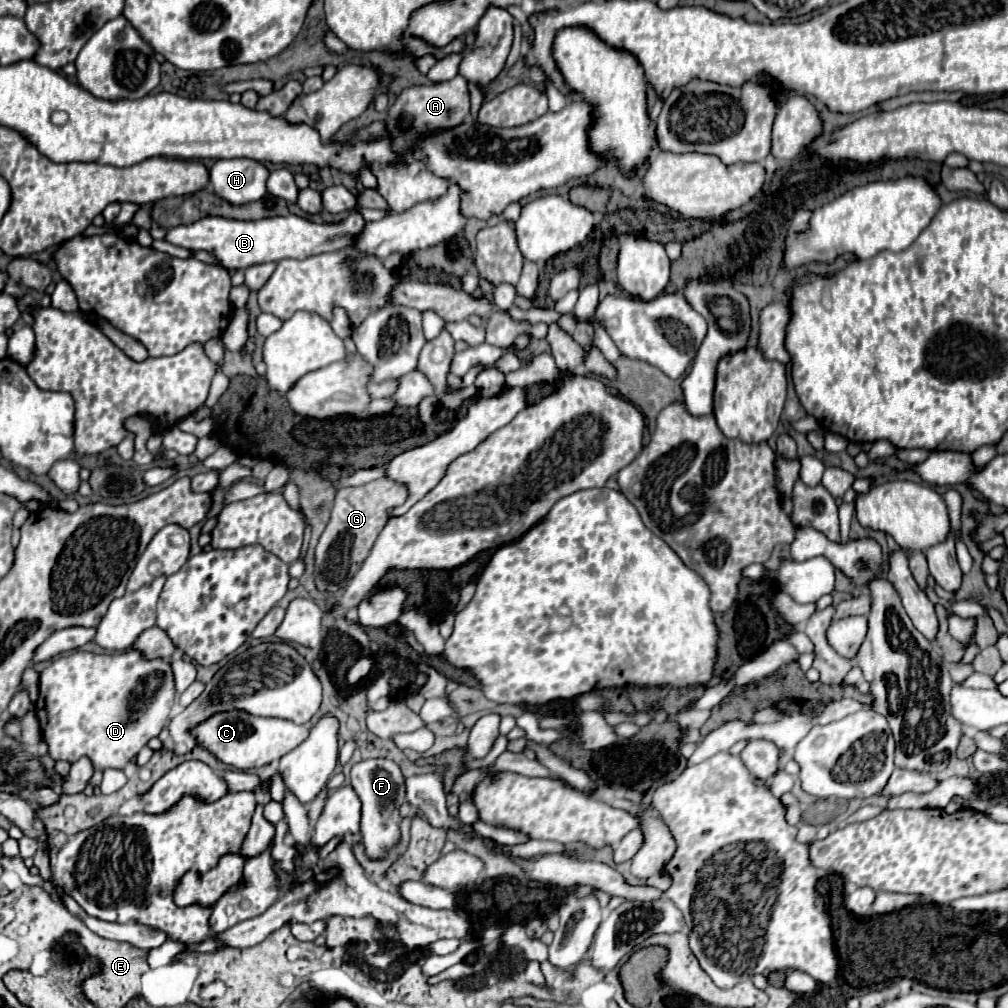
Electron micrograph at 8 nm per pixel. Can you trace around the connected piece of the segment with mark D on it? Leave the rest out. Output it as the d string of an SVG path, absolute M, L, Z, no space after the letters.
M128 649L124 653L118 653L118 655L96 655L96 653L84 653L84 651L76 651L72 655L64 655L64 657L56 657L50 661L50 665L40 673L40 695L38 695L38 701L36 701L36 715L38 715L38 721L40 721L40 727L42 727L42 737L44 741L48 743L48 753L52 755L54 761L68 761L68 763L74 763L78 761L80 757L88 757L94 765L94 769L106 769L106 767L114 767L114 769L124 769L130 761L130 757L138 755L138 751L152 739L152 737L158 737L158 733L162 731L162 727L168 723L168 715L172 711L172 705L174 705L174 699L176 699L176 689L174 689L174 673L170 669L170 663L164 661L164 659L144 659L142 653L138 653L136 649Z

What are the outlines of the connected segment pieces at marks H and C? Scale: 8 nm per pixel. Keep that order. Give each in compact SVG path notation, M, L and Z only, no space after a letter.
M218 159L210 169L210 183L224 201L244 205L266 195L268 175L268 169L254 159Z
M222 711L214 713L206 721L198 723L190 729L190 733L196 737L196 745L212 753L220 763L234 767L238 771L254 769L272 763L274 759L280 759L294 747L298 747L308 737L310 725L296 725L286 719L270 719L270 717L254 717L250 713L242 711Z

